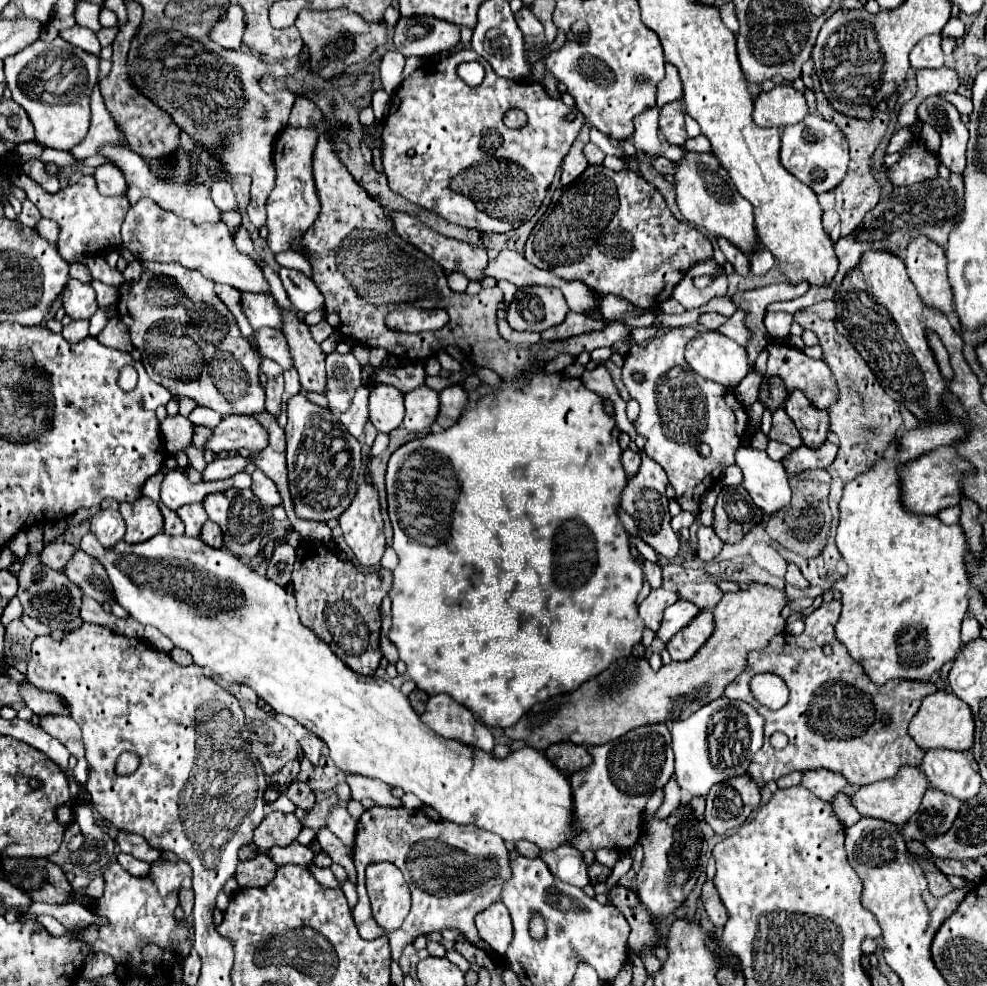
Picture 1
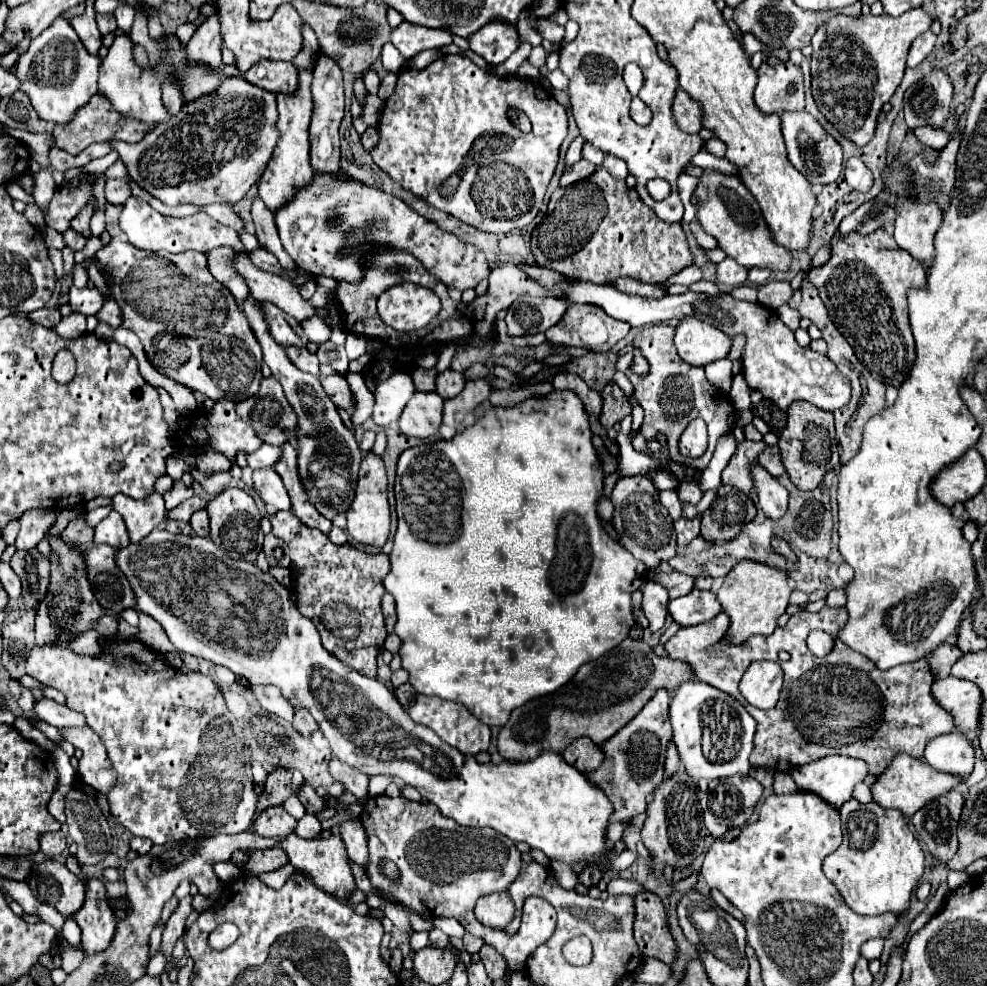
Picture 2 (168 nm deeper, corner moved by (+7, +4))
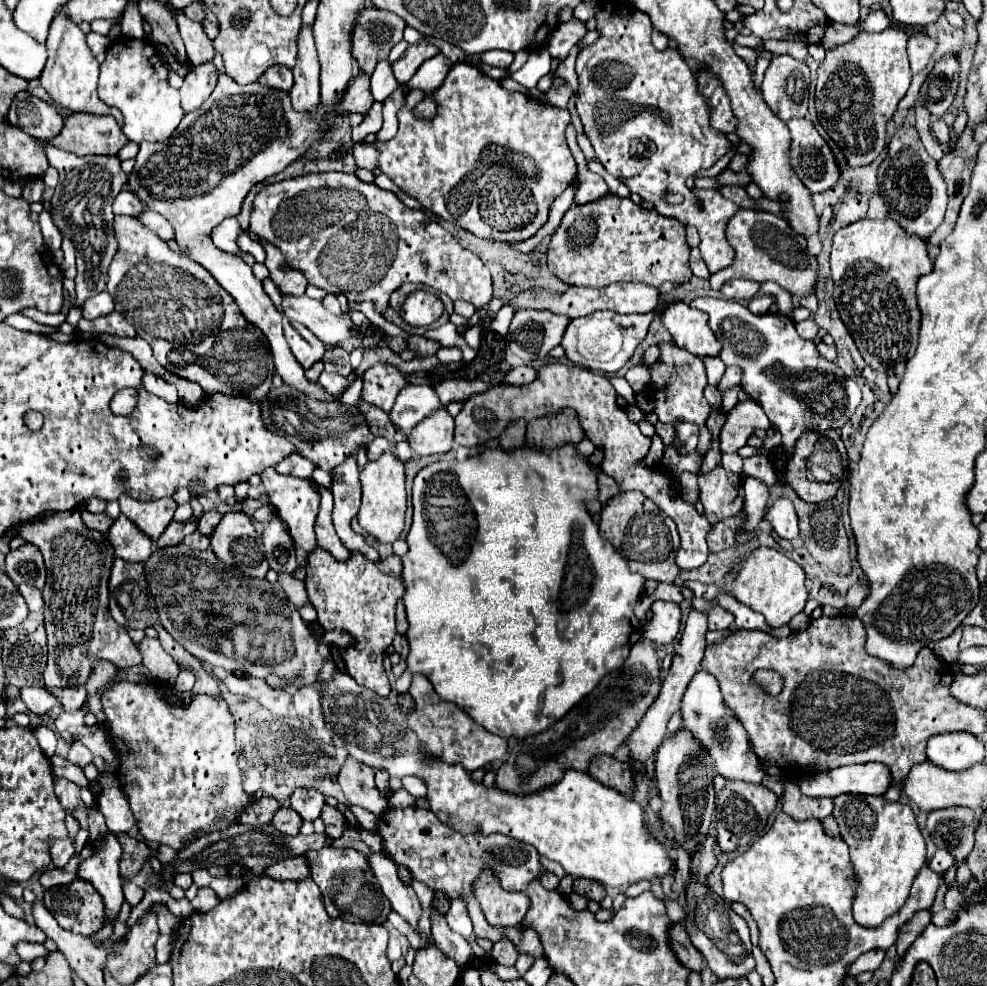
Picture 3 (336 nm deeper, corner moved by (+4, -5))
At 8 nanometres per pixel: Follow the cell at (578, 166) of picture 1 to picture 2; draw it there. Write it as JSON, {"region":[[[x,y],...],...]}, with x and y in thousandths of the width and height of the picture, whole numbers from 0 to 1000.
{"region":[[[593,161],[585,163],[576,173],[572,173],[572,177],[568,177],[568,190],[576,190],[589,182],[595,182],[605,169]]]}

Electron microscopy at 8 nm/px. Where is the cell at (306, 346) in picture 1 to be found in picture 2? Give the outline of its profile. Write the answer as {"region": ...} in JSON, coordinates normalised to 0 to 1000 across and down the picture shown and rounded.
{"region":[[[337,378],[337,380],[331,380],[331,382],[327,380],[325,388],[327,388],[327,395],[331,397],[331,401],[337,405],[337,409],[343,415],[350,415],[352,419],[358,419],[360,405],[358,405],[356,392],[354,392],[354,388],[348,380],[343,380],[343,378]]]}

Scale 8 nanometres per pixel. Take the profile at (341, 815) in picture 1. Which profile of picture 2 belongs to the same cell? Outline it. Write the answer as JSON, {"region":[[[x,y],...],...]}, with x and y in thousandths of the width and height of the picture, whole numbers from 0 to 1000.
{"region":[[[350,833],[343,837],[343,843],[345,843],[345,851],[352,857],[352,865],[354,865],[356,873],[362,875],[364,879],[372,881],[374,863],[372,863],[372,847],[370,847],[366,833]]]}

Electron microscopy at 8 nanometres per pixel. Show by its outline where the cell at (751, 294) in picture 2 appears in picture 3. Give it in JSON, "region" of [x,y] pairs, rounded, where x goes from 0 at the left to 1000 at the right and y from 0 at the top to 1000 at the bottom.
{"region":[[[772,298],[772,300],[764,300],[764,302],[758,306],[758,312],[760,312],[760,316],[764,316],[764,318],[776,318],[782,306],[784,306],[784,300]]]}

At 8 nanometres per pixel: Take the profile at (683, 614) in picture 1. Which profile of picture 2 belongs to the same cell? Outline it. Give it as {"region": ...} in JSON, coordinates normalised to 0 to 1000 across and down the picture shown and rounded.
{"region":[[[702,597],[700,601],[678,610],[678,622],[682,624],[682,628],[686,632],[690,632],[694,636],[714,632],[714,630],[726,626],[730,620],[733,620],[733,616],[728,614],[722,599]]]}

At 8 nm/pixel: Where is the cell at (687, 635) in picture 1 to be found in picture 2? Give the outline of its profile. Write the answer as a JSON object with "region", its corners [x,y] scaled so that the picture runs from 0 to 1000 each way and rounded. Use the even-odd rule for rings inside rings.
{"region":[[[834,616],[828,622],[810,620],[795,636],[787,636],[777,646],[763,644],[751,654],[735,654],[733,658],[718,662],[716,656],[722,656],[722,650],[735,650],[735,642],[739,638],[739,626],[730,622],[712,634],[692,636],[674,652],[674,658],[680,668],[688,668],[704,676],[710,691],[743,705],[745,709],[753,709],[747,697],[751,683],[755,683],[761,670],[789,670],[789,660],[797,660],[801,668],[791,672],[795,693],[789,717],[773,721],[757,715],[759,725],[767,731],[765,758],[759,768],[761,776],[795,782],[795,776],[810,778],[838,766],[858,766],[878,772],[882,786],[891,788],[909,764],[933,770],[939,752],[968,741],[968,731],[966,725],[943,705],[947,687],[943,685],[939,666],[893,681],[882,668],[866,662],[848,648],[848,642],[856,636],[858,628],[860,622],[854,616]],[[824,638],[838,640],[846,646],[846,656],[838,666],[826,666],[820,660],[818,644]]]}

